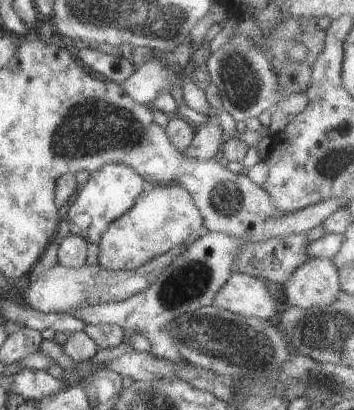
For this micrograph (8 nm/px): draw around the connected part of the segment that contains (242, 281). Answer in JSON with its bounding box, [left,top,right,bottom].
[209,273,279,320]

